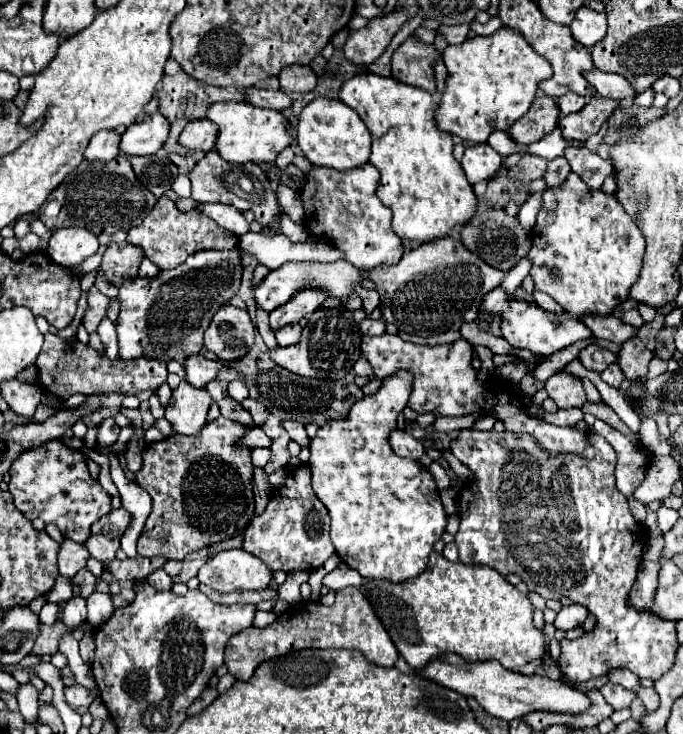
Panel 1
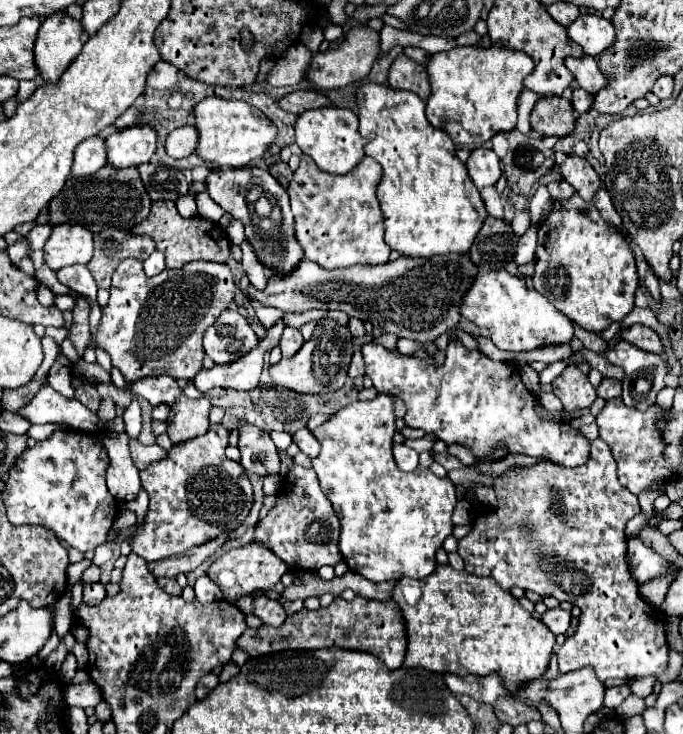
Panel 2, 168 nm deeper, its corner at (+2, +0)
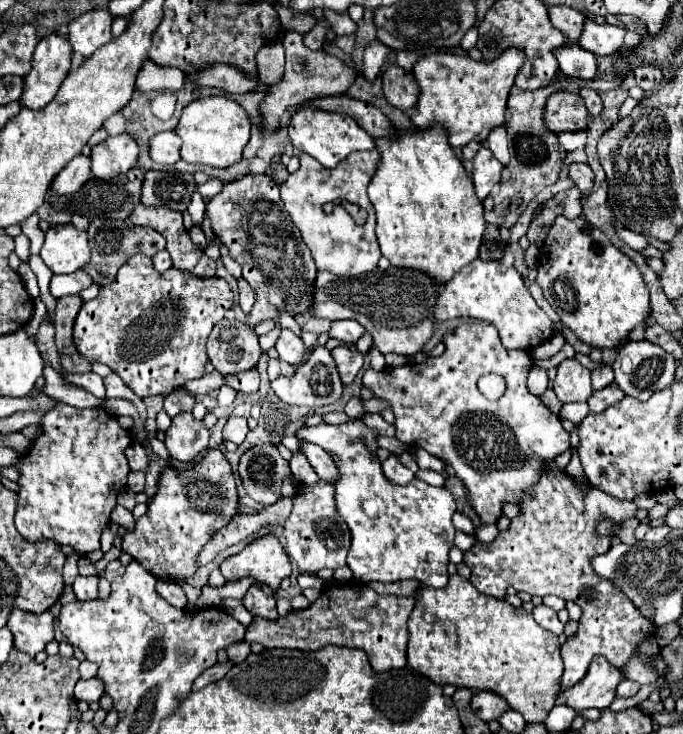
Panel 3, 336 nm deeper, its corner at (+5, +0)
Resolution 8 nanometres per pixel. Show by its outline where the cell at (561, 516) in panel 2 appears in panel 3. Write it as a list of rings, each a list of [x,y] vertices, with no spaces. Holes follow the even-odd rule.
[[[545,474],[533,490],[529,490],[521,508],[523,514],[513,518],[509,530],[501,532],[495,542],[477,542],[465,552],[463,562],[471,568],[471,584],[481,594],[493,598],[503,598],[505,590],[513,586],[517,592],[527,592],[531,596],[555,594],[581,606],[583,616],[579,620],[579,630],[561,646],[561,658],[565,662],[563,690],[583,680],[595,656],[605,656],[613,666],[623,668],[655,628],[619,588],[595,574],[591,558],[611,548],[611,536],[601,538],[595,534],[597,520],[611,518],[619,524],[633,518],[637,506],[633,502],[619,502],[597,488],[581,492],[567,474]]]

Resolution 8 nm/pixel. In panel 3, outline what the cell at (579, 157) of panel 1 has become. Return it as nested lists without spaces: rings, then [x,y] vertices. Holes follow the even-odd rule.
[[[571,164],[569,166],[569,174],[575,182],[575,186],[581,190],[581,192],[587,192],[593,188],[593,170],[589,168],[589,164]]]

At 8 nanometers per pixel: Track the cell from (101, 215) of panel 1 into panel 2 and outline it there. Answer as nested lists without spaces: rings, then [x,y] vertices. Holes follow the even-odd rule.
[[[106,164],[94,176],[86,176],[86,178],[70,176],[66,180],[66,186],[50,202],[50,222],[48,224],[50,226],[80,224],[80,226],[86,226],[92,234],[102,232],[106,228],[130,230],[138,222],[146,220],[146,214],[150,214],[150,206],[152,206],[152,200],[136,168],[114,170],[114,166]]]

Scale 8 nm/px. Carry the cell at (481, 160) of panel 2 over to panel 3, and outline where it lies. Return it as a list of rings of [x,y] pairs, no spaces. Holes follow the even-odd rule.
[[[481,148],[477,152],[473,160],[473,184],[475,184],[475,194],[481,202],[489,196],[493,186],[499,184],[501,170],[503,170],[503,164],[493,156],[489,148]]]

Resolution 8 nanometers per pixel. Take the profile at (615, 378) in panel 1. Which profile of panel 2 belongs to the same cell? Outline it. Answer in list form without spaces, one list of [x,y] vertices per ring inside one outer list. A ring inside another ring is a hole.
[[[604,378],[598,388],[598,396],[606,398],[606,400],[620,396],[620,392],[622,392],[622,384],[620,384],[620,380],[614,380],[614,378]]]

